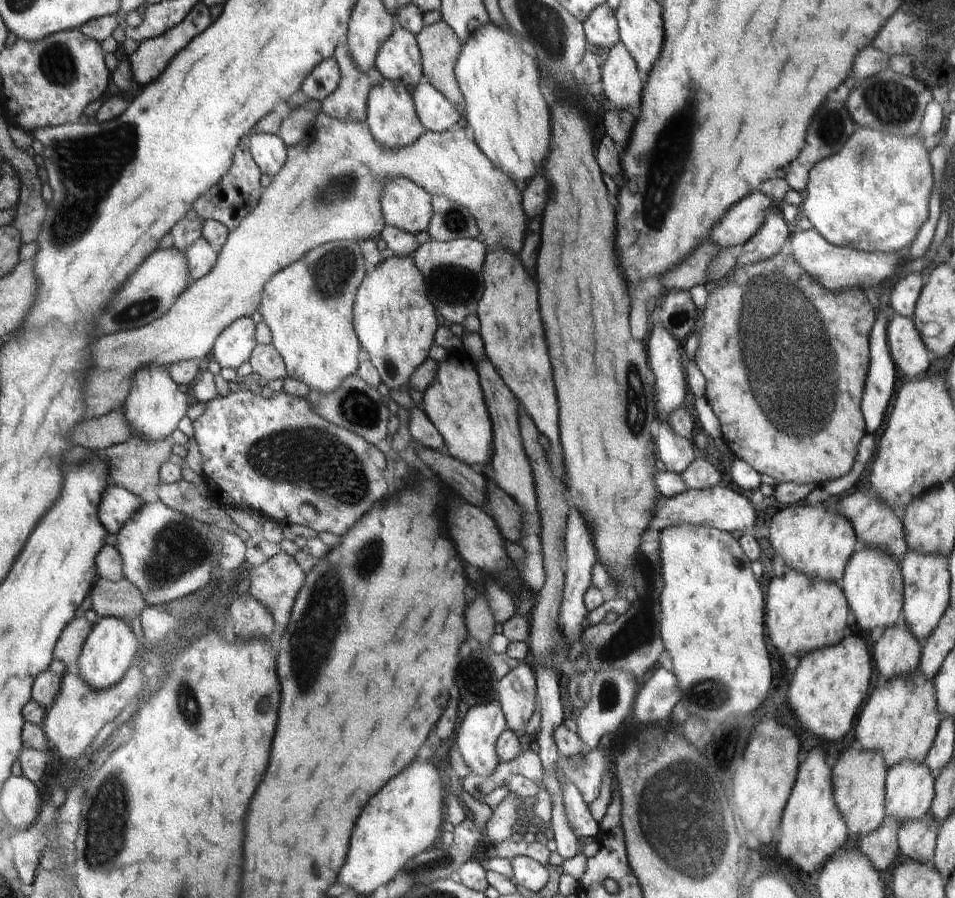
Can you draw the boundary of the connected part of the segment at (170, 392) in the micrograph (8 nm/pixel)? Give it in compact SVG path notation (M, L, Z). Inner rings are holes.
M147 365L140 370L133 382L132 392L125 403L126 416L138 435L147 441L165 441L178 430L180 420L186 417L188 410L196 404L192 390L184 389L174 380L168 368L159 365Z

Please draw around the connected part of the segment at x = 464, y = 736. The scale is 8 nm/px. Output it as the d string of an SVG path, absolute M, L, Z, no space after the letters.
M498 700L474 705L465 712L462 721L458 723L455 744L460 748L460 754L472 773L487 777L499 767L500 759L497 755L496 740L507 728L508 720Z

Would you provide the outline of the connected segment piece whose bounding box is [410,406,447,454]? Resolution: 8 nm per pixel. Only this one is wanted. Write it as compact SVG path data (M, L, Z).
M422 407L413 408L410 413L410 435L413 440L424 447L440 452L440 454L446 454L447 446L444 438L440 436L436 426L430 422Z

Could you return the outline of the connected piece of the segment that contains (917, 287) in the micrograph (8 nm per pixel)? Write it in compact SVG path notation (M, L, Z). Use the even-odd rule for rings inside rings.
M910 274L904 276L902 280L898 280L891 294L891 308L894 309L897 315L902 317L909 317L913 319L916 313L917 302L920 300L921 291L924 282L920 278L920 274Z

